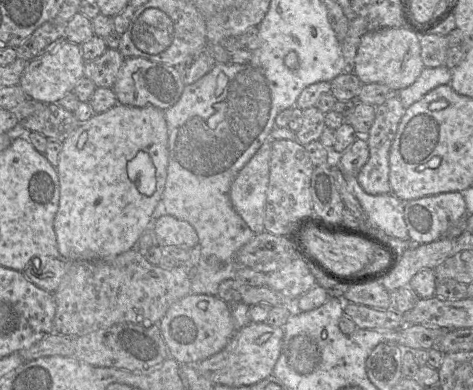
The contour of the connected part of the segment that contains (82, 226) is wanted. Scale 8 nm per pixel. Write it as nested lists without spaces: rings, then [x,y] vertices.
[[[117,103],[109,110],[103,113],[95,113],[88,121],[81,123],[81,125],[62,142],[62,150],[59,153],[59,161],[56,167],[60,196],[59,208],[55,215],[53,226],[60,257],[66,261],[100,260],[114,258],[134,249],[137,246],[140,236],[148,227],[158,202],[162,199],[167,179],[168,158],[168,129],[164,110],[153,106],[136,107]]]

